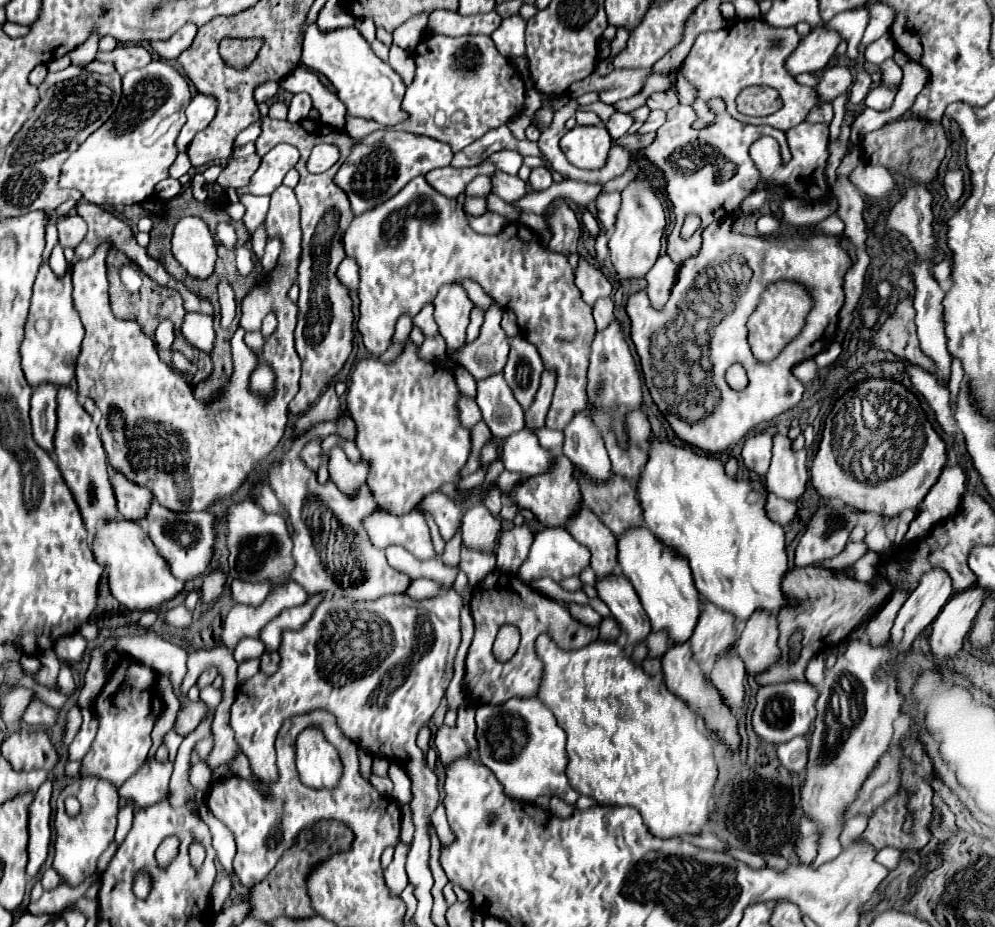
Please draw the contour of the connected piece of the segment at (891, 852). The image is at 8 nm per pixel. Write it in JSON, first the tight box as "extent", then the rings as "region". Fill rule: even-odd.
{"extent":[875,847,901,869],"region":[[[893,847],[879,849],[877,855],[875,855],[875,861],[879,861],[881,865],[885,865],[887,869],[895,869],[899,865],[899,859],[901,859],[901,851],[897,851]]]}

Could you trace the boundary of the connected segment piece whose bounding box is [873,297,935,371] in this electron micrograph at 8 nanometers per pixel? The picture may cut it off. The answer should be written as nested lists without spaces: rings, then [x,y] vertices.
[[[909,297],[901,301],[895,307],[895,311],[889,315],[889,319],[881,325],[881,333],[877,329],[877,333],[873,335],[873,345],[881,351],[891,351],[899,357],[905,357],[927,371],[933,371],[935,365],[919,349],[913,319],[915,319],[915,309],[913,309],[913,299]]]

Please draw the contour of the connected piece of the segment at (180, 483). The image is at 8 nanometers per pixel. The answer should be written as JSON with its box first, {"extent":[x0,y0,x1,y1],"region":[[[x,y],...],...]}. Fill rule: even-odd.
{"extent":[73,185,301,511],"region":[[[281,185],[271,193],[271,209],[265,219],[265,231],[269,239],[281,239],[283,249],[277,259],[277,265],[270,271],[270,280],[263,287],[253,288],[242,301],[242,317],[240,326],[234,333],[231,344],[233,361],[233,373],[225,389],[211,401],[201,403],[193,397],[191,385],[185,381],[181,373],[175,373],[171,367],[167,367],[159,355],[155,341],[147,337],[141,327],[135,321],[121,321],[111,313],[109,307],[109,281],[107,281],[107,267],[105,259],[109,249],[113,249],[111,241],[99,243],[95,253],[87,259],[81,259],[73,263],[73,301],[75,309],[81,315],[81,321],[85,325],[85,339],[83,349],[77,359],[77,391],[85,397],[91,397],[103,419],[99,423],[99,435],[103,439],[105,451],[109,455],[109,465],[125,475],[129,481],[139,483],[143,487],[149,487],[159,505],[171,511],[205,511],[213,503],[231,497],[243,481],[249,477],[249,473],[279,445],[287,421],[289,401],[299,391],[299,375],[301,375],[301,361],[293,347],[293,331],[297,323],[297,305],[287,297],[287,291],[291,288],[297,277],[299,255],[301,255],[301,229],[299,229],[299,203],[295,199],[295,193],[291,187]],[[273,311],[277,315],[277,331],[267,339],[262,356],[256,355],[244,343],[245,331],[260,330],[264,317]],[[267,364],[273,367],[277,375],[277,393],[269,403],[259,403],[255,397],[247,395],[247,385],[253,371]],[[185,451],[185,463],[177,463],[183,457]]]}

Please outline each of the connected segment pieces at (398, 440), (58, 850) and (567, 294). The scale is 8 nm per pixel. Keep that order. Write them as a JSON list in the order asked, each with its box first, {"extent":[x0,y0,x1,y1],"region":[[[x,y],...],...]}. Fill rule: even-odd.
[{"extent":[347,343,471,513],"region":[[[407,343],[403,355],[385,365],[379,359],[363,359],[351,373],[347,391],[347,409],[357,423],[357,445],[371,463],[369,487],[387,513],[409,513],[423,495],[437,491],[443,483],[457,483],[457,473],[465,465],[471,449],[469,431],[463,429],[457,415],[457,383],[453,375],[445,373],[439,365],[417,357],[417,347]]]},{"extent":[53,777,119,887],"region":[[[79,777],[61,791],[59,801],[57,801],[57,815],[55,815],[57,839],[55,839],[53,867],[59,871],[65,883],[69,883],[71,887],[77,887],[97,871],[99,857],[113,841],[115,827],[117,827],[117,813],[119,813],[117,785],[103,781],[99,777]],[[69,795],[77,797],[81,803],[81,811],[75,817],[69,817],[63,805],[63,801]]]},{"extent":[343,175,595,431],"region":[[[419,175],[409,181],[393,199],[377,205],[375,209],[357,215],[343,237],[347,257],[355,257],[359,263],[361,287],[359,287],[359,321],[357,329],[363,335],[365,347],[379,357],[391,341],[395,323],[401,315],[415,317],[427,303],[433,303],[435,293],[441,285],[463,283],[471,279],[483,287],[483,291],[495,299],[503,309],[517,315],[523,337],[537,347],[547,369],[557,371],[555,393],[546,417],[545,426],[563,431],[575,413],[583,411],[587,405],[585,395],[585,371],[591,355],[591,341],[595,337],[595,321],[591,317],[591,307],[581,299],[581,291],[575,287],[575,277],[571,275],[571,265],[567,257],[551,253],[541,245],[535,231],[519,221],[507,223],[497,235],[481,235],[469,227],[465,211],[459,207],[457,199],[447,199],[427,185],[425,177]]]}]

